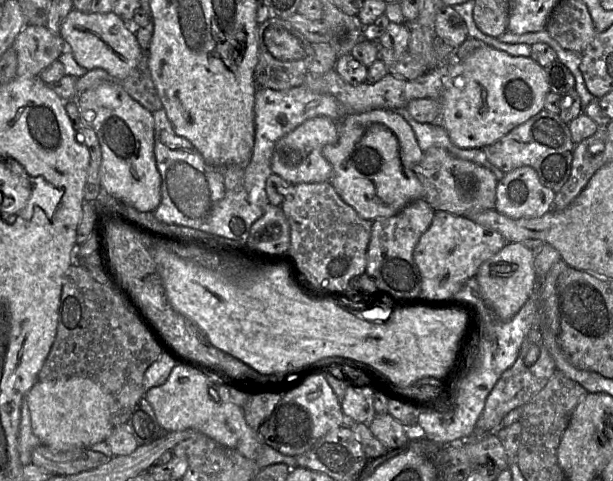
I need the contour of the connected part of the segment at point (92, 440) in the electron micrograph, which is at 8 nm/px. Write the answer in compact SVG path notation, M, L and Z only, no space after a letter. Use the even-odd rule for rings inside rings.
M80 376L37 381L25 396L31 427L41 444L56 450L89 448L105 441L114 429L111 417L113 398L97 382Z

